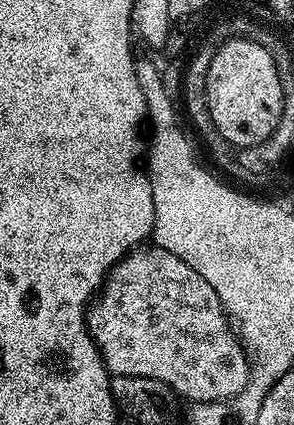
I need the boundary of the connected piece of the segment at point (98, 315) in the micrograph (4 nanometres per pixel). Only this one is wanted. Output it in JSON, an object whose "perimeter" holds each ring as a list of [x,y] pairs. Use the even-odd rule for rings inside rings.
{"perimeter":[[[154,243],[132,249],[107,272],[103,288],[90,302],[87,330],[112,377],[145,375],[145,379],[161,379],[161,383],[168,385],[182,400],[184,397],[187,403],[230,402],[251,380],[247,351],[223,309],[217,291],[213,291],[189,263]]]}

